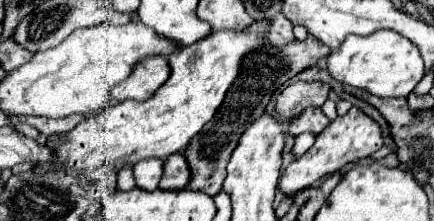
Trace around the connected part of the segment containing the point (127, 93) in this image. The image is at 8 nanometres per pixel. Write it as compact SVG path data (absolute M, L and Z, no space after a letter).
M162 56L146 58L144 62L136 64L136 70L132 70L130 78L120 82L120 86L114 86L110 96L120 100L144 100L150 98L170 76L168 60Z

